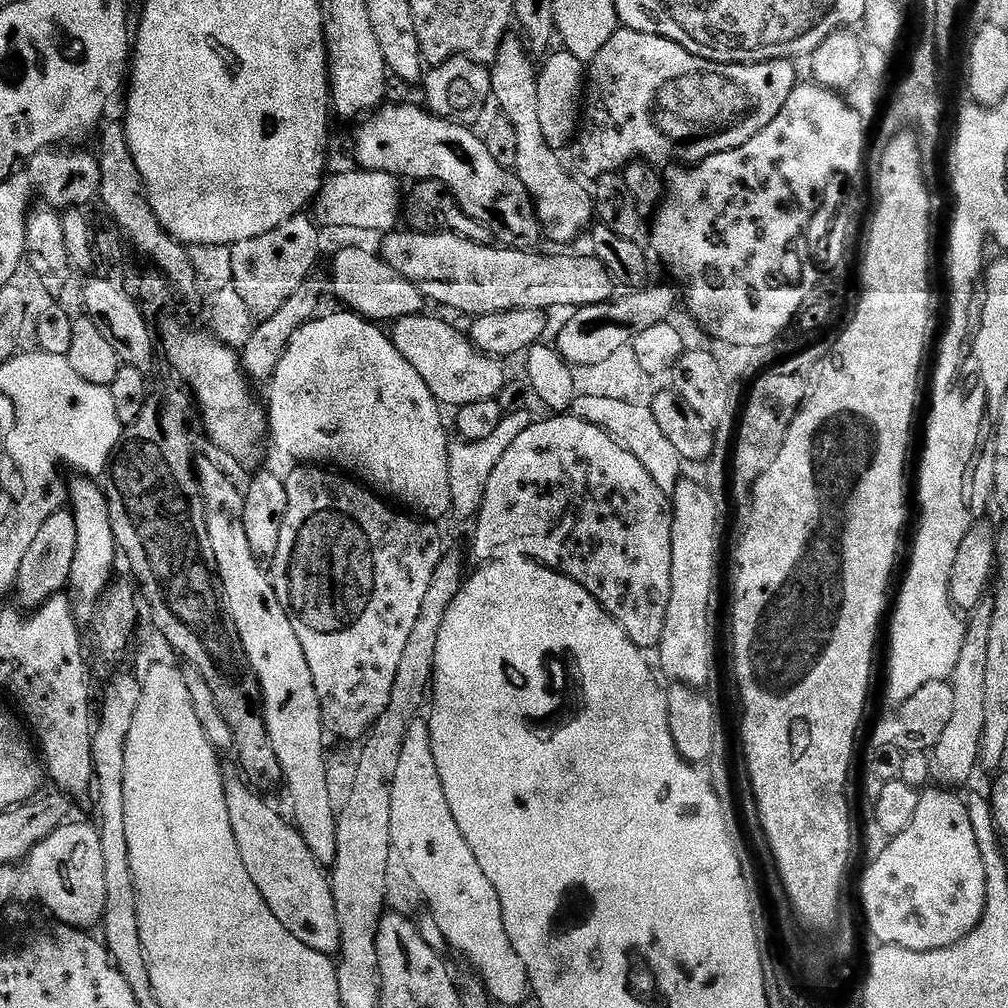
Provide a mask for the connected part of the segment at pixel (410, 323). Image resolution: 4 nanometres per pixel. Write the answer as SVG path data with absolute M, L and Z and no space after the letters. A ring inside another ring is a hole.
M424 315L404 316L395 321L394 343L402 358L418 372L418 378L422 378L437 404L449 404L449 409L455 410L470 402L496 400L506 383L504 368L500 365L503 363L477 352L465 333L463 336L458 329Z

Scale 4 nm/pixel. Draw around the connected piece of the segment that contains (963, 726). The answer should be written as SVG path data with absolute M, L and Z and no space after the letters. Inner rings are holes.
M980 604L971 611L968 618L958 662L950 683L954 690L953 711L942 735L931 749L931 781L939 787L959 788L972 776L978 754L982 748L985 718L985 686L987 651L989 650L990 626L993 624L991 605Z

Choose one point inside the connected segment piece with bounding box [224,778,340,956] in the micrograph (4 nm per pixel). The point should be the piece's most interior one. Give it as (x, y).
(283, 870)

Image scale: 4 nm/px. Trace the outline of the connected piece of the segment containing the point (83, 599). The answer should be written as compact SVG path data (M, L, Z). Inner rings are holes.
M78 478L70 488L70 510L75 518L76 548L74 564L71 566L71 576L68 579L68 590L72 592L71 599L77 602L77 611L88 613L99 601L111 581L110 574L114 560L118 558L118 547L113 536L109 520L109 506L103 489L95 481L88 478Z

